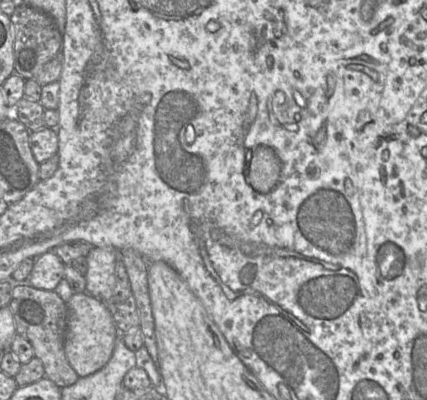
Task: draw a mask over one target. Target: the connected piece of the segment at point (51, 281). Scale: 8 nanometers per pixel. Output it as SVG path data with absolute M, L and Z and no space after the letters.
M45 252L35 258L26 282L37 289L52 291L64 278L64 267L64 263L55 252Z

